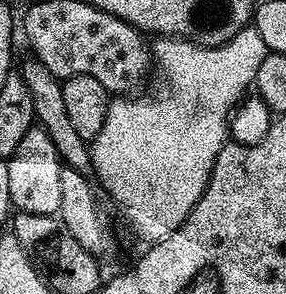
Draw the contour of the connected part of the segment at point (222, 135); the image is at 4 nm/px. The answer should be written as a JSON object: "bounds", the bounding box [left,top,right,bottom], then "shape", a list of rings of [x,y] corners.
{"bounds":[89,27,268,243],"shape":[[[253,27],[240,30],[223,45],[196,45],[181,37],[165,35],[155,41],[158,42],[153,42],[152,57],[156,62],[156,73],[162,76],[158,90],[151,97],[122,95],[111,100],[104,127],[100,127],[96,139],[89,146],[97,179],[102,180],[111,199],[119,205],[135,233],[146,243],[170,235],[199,201],[207,187],[216,155],[227,144],[231,114],[253,86],[256,71],[260,71],[260,63],[264,63],[268,52],[264,39],[260,39],[260,31]]]}

